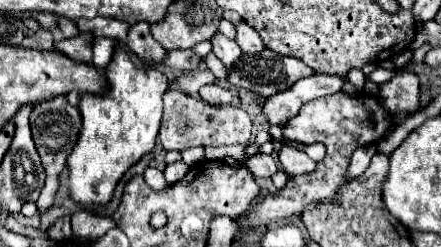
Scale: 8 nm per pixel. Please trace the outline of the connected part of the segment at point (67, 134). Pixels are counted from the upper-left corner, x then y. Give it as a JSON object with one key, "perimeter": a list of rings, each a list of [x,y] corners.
{"perimeter":[[[57,95],[53,99],[47,99],[43,103],[37,103],[31,111],[31,131],[33,131],[33,141],[37,145],[37,151],[41,155],[45,173],[47,173],[47,183],[37,199],[37,209],[39,213],[45,213],[53,207],[57,189],[59,189],[59,173],[65,169],[65,161],[69,153],[73,151],[79,131],[81,131],[81,115],[79,109],[73,107],[65,95]]]}

